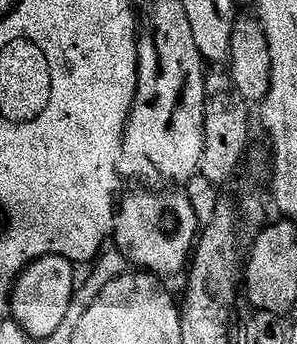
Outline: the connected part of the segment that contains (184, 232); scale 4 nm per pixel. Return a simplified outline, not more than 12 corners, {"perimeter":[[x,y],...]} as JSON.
{"perimeter":[[134,194],[113,241],[143,271],[183,273],[200,233],[182,194]]}

